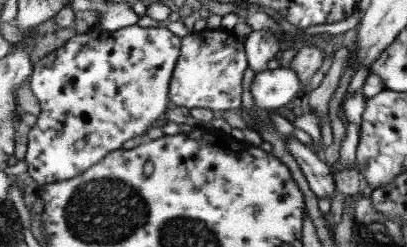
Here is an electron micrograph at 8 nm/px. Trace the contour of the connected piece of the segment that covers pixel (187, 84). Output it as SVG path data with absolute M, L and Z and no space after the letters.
M207 27L201 33L188 34L183 43L183 53L172 80L171 100L177 106L206 108L215 111L242 108L244 76L251 68L247 40L239 38L235 30Z

